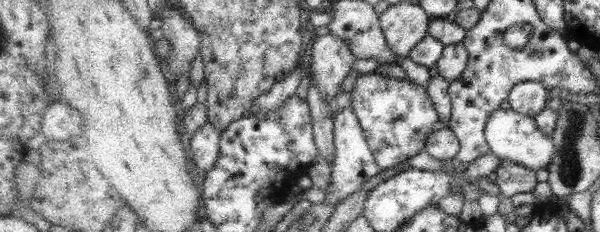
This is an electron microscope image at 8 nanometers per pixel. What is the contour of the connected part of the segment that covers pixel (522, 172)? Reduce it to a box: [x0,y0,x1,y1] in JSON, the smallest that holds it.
[496,160,537,199]

